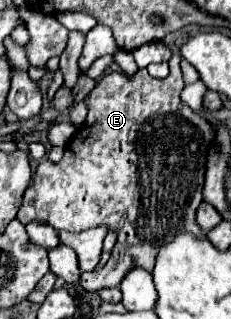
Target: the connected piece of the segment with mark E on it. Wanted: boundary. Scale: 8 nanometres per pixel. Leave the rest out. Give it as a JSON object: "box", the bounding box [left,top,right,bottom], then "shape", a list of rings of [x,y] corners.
{"box":[16,54,214,292],"shape":[[[174,54],[168,64],[170,74],[164,80],[152,78],[146,68],[138,70],[130,80],[126,80],[126,76],[120,72],[104,74],[104,78],[86,98],[88,118],[68,142],[64,158],[58,164],[44,160],[34,174],[32,186],[26,188],[22,208],[16,216],[22,224],[38,220],[42,224],[50,224],[56,230],[68,232],[81,232],[104,224],[118,234],[110,262],[94,272],[80,276],[80,286],[86,292],[100,292],[104,288],[118,286],[122,276],[126,276],[132,266],[142,266],[150,272],[150,268],[154,268],[158,236],[160,244],[168,244],[174,234],[184,230],[194,236],[202,236],[202,230],[196,224],[196,208],[202,202],[206,152],[210,148],[214,130],[180,100],[180,92],[184,88],[180,54]]]}

